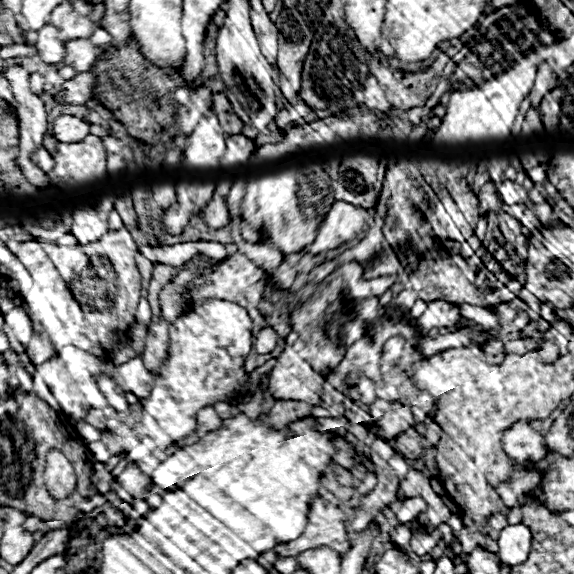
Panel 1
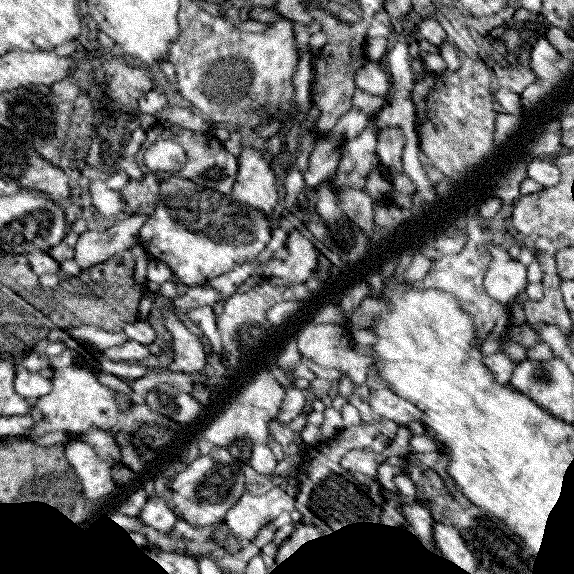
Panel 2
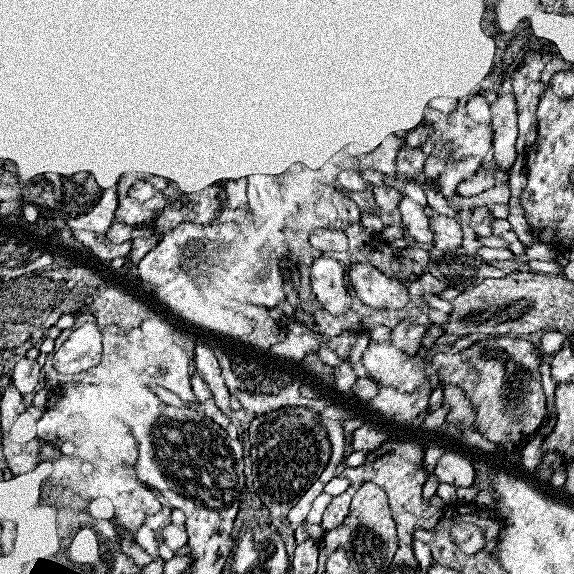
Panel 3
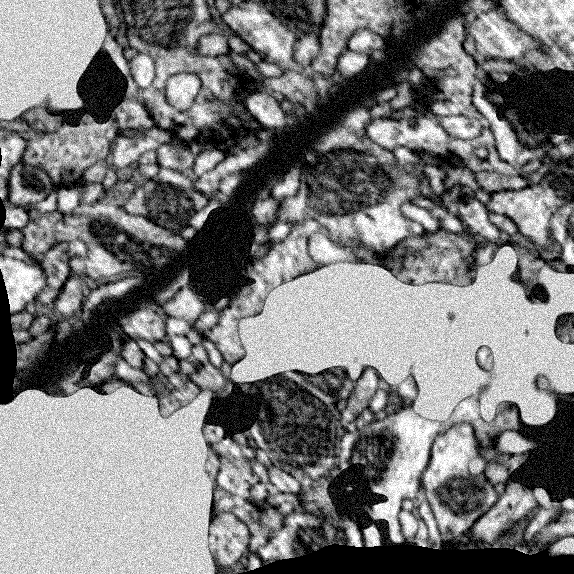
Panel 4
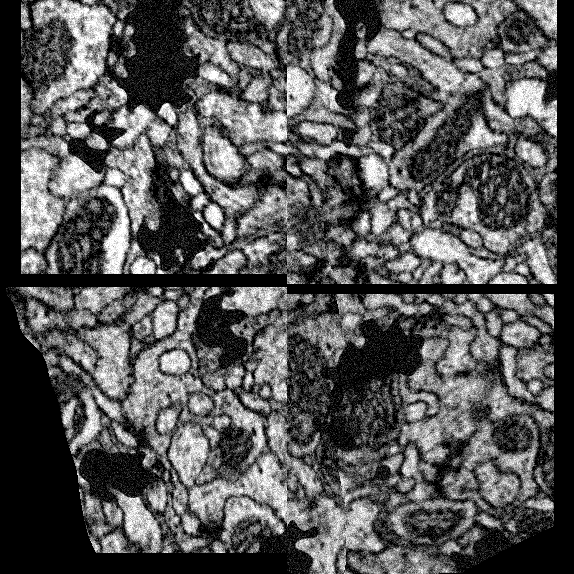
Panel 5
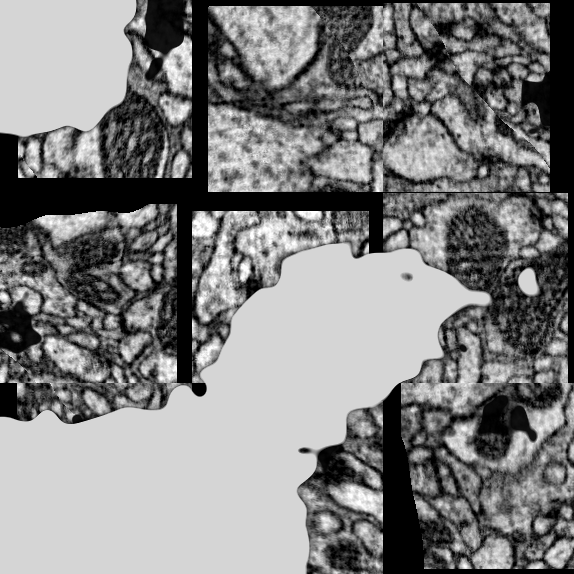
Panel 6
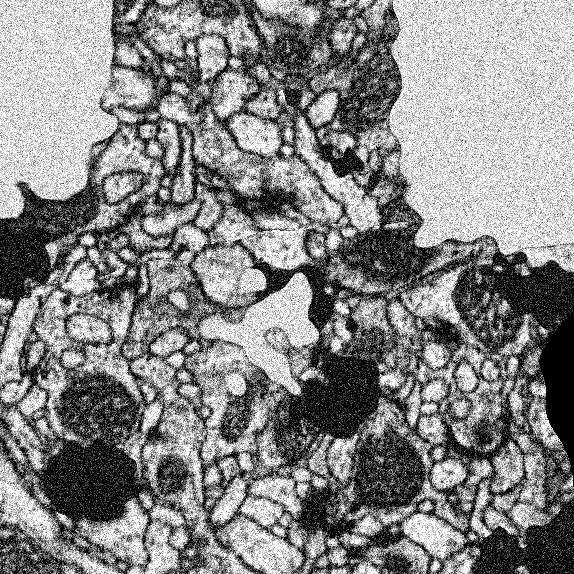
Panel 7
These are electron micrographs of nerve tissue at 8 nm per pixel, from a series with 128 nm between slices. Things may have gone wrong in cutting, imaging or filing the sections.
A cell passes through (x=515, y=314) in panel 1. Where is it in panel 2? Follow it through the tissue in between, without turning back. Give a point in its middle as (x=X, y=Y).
(x=382, y=26)

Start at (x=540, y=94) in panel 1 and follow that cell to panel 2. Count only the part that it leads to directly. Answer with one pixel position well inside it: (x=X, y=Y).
(x=237, y=79)

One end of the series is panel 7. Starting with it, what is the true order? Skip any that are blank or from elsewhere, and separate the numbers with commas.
7, 6, 5, 4, 3, 2, 1

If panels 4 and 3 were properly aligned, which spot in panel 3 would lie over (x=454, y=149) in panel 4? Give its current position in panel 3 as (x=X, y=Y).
(x=151, y=217)

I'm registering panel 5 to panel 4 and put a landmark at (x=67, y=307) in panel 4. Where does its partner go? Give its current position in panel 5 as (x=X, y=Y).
(x=537, y=161)

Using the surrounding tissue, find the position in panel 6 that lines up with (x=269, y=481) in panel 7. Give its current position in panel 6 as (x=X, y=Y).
(x=507, y=357)

